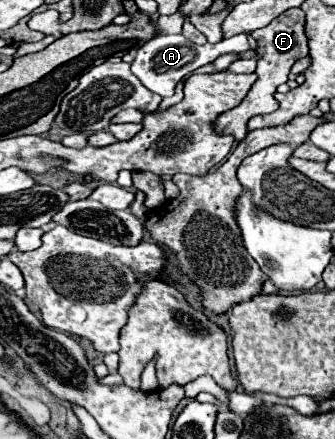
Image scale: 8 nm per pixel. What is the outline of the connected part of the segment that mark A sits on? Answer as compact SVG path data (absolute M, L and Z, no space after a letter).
M241 33L241 35L233 35L231 39L223 39L215 45L205 43L205 45L193 45L191 41L187 41L183 35L157 35L153 39L149 39L143 47L139 47L135 61L131 63L131 73L135 77L139 77L139 81L143 81L143 85L147 89L151 89L153 93L161 95L161 97L171 97L175 93L175 85L189 73L193 73L195 69L215 61L219 55L223 53L241 53L249 49L247 37L251 33Z

